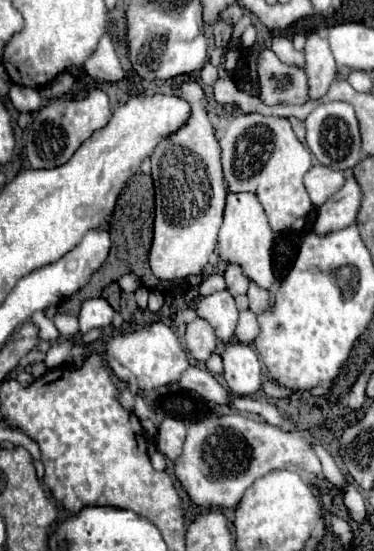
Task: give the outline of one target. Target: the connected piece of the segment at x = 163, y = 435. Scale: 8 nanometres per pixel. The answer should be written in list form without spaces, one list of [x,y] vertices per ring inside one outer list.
[[[166,417],[158,429],[158,451],[168,459],[178,459],[186,439],[186,423]]]

